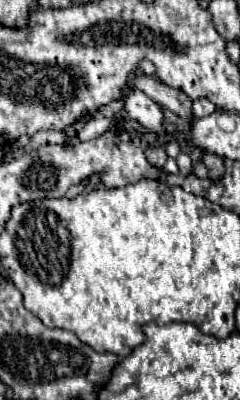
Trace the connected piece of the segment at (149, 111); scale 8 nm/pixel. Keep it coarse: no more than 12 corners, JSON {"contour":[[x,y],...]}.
{"contour":[[141,90],[125,100],[129,118],[159,132],[165,116]]}

